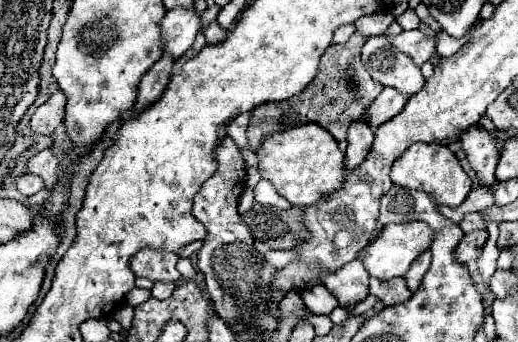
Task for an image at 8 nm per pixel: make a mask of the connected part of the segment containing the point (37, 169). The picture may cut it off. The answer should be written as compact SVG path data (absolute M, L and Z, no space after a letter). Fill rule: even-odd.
M42 150L38 152L36 156L32 156L28 162L26 162L26 168L30 174L36 174L44 180L44 186L48 190L54 188L54 184L58 182L60 178L60 164L56 160L56 156L52 154L52 150Z

